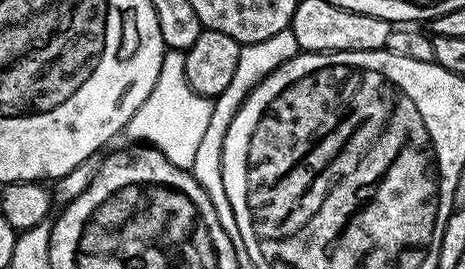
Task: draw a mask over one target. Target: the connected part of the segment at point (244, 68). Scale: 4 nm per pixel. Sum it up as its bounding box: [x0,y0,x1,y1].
[190,28,301,219]

